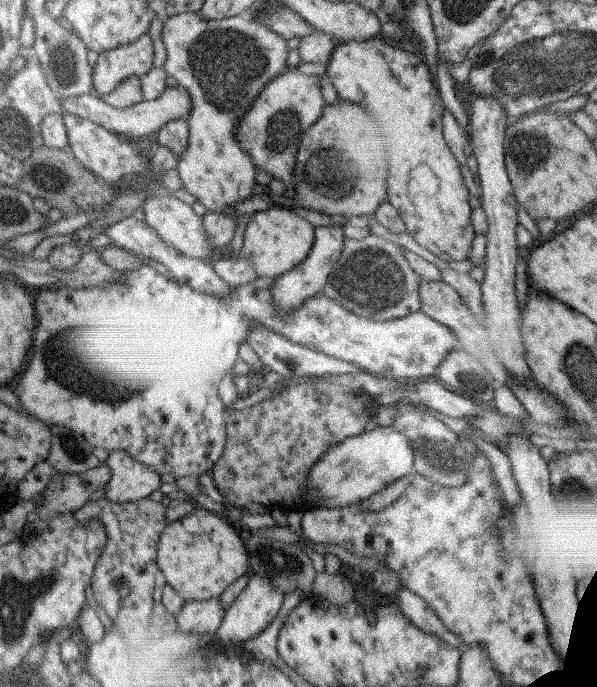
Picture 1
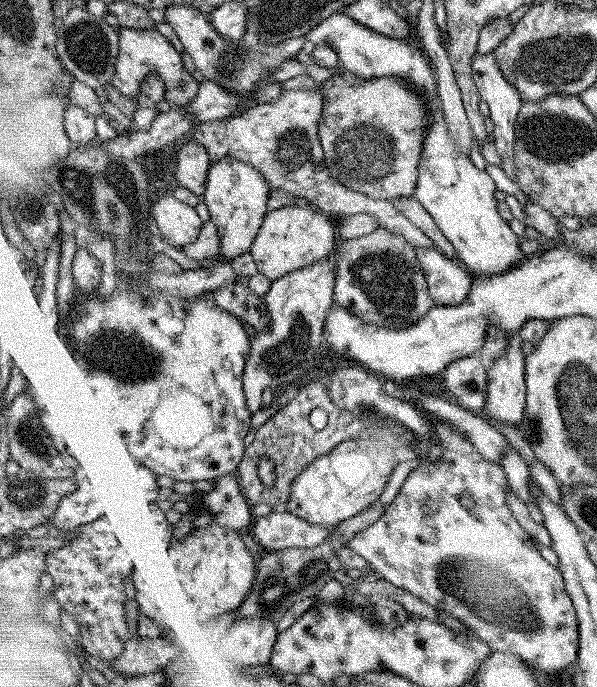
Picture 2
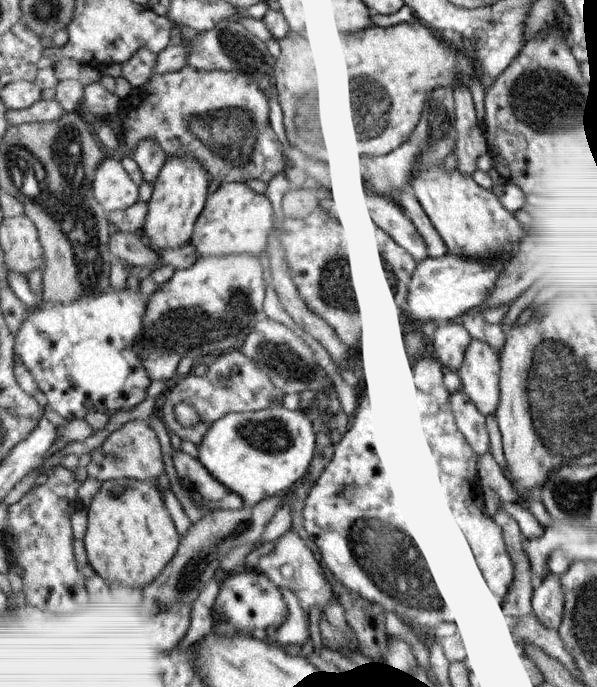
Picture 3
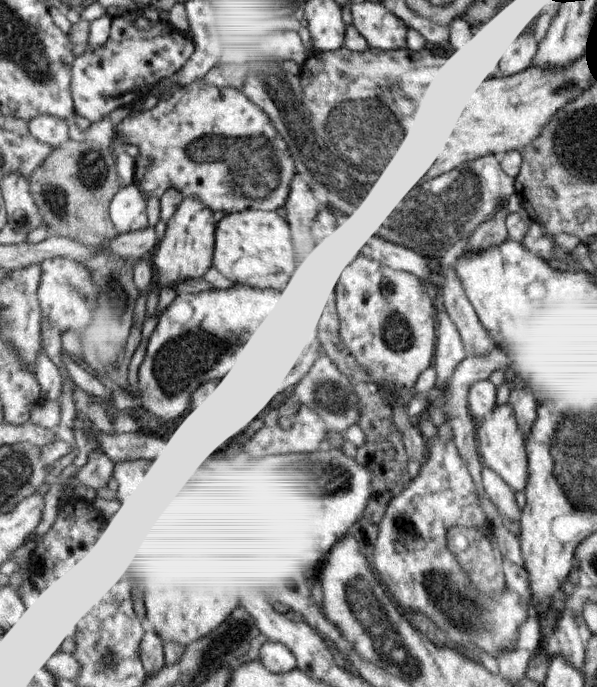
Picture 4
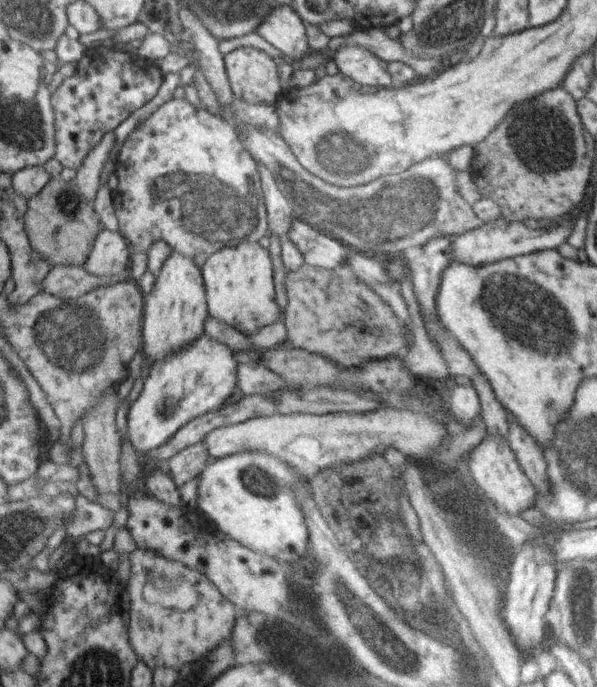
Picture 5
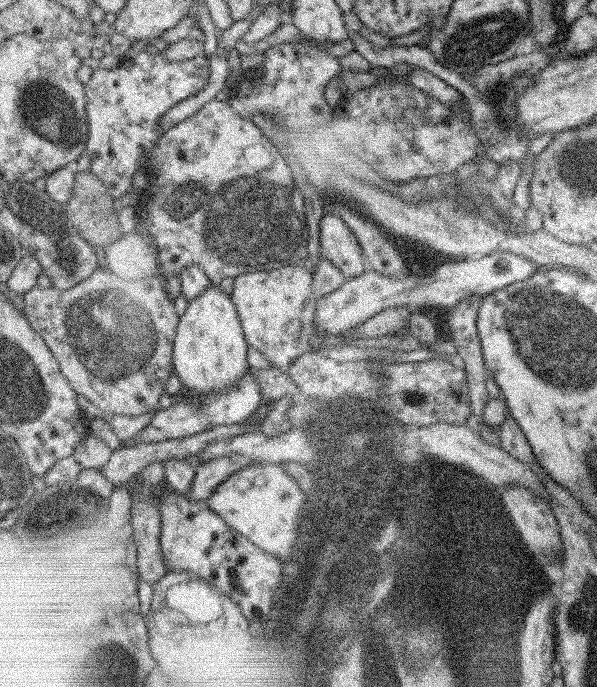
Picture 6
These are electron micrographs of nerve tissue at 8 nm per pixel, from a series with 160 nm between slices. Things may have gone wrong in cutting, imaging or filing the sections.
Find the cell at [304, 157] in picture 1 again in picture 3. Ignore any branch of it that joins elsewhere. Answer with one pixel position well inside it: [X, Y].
[368, 92]

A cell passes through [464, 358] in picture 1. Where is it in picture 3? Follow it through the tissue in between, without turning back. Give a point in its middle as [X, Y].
[452, 342]

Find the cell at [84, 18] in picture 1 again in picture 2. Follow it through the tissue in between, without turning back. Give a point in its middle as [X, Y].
[129, 16]

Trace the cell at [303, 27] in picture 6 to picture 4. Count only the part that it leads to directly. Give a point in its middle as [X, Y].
[324, 16]

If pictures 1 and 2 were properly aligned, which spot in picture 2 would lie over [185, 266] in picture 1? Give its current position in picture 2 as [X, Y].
[193, 260]

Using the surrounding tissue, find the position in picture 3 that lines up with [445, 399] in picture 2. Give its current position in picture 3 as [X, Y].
[423, 355]

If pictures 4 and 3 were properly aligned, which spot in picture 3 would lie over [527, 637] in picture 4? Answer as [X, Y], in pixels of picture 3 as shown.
[502, 586]

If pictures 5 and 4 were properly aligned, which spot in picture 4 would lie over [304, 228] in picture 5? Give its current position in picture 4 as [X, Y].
[331, 211]

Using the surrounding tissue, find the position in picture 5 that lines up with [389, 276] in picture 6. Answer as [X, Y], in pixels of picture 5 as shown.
[342, 271]

